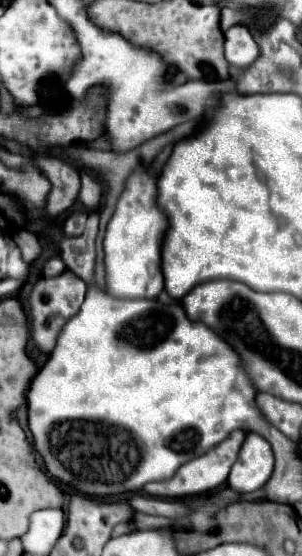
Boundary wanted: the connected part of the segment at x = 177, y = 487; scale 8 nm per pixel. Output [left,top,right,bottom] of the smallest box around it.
[143,431,245,499]

